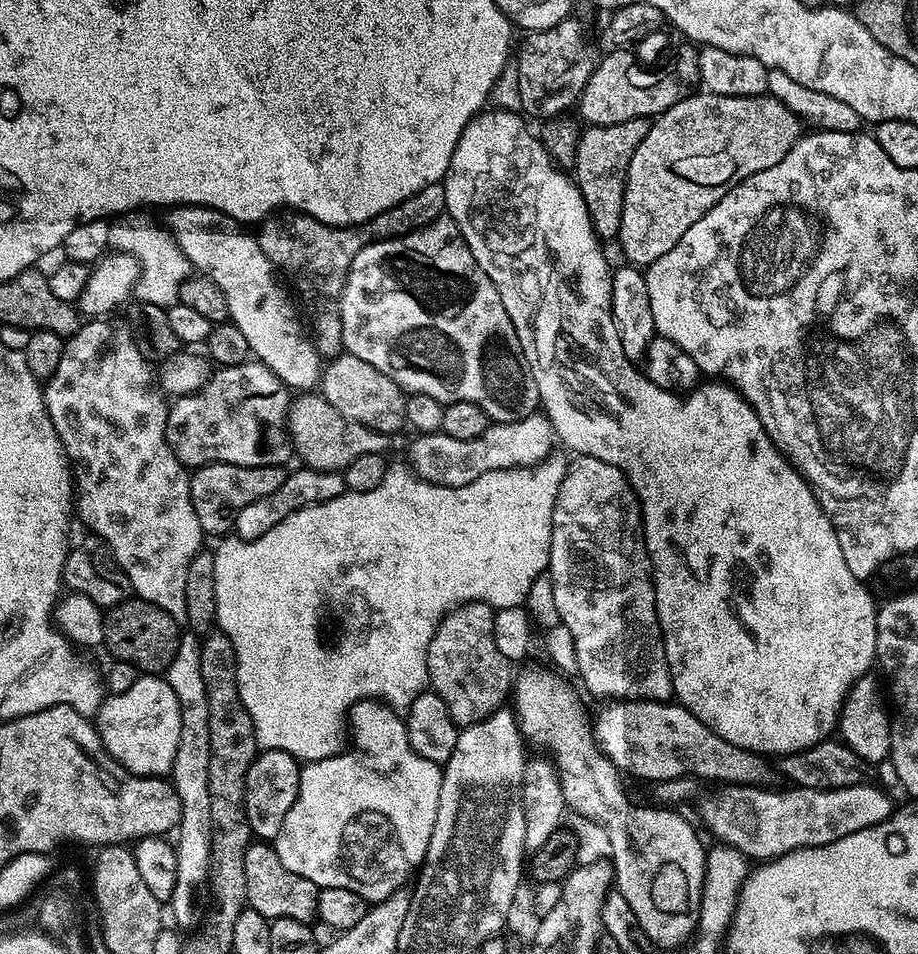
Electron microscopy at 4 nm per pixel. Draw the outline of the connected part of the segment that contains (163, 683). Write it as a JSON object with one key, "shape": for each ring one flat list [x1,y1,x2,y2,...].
{"shape":[[144,674,130,690,117,696,109,695,107,699,99,705,94,723,108,753,133,776,167,777,174,766,182,734,180,703,167,679]]}

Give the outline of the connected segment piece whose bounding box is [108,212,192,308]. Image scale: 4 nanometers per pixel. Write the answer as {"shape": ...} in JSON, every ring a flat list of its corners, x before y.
{"shape":[[139,212,125,215,109,227,108,242,117,251,128,251,140,262,140,276,133,288,133,295,141,303,167,308,179,299,181,282,191,275,191,262,181,250,165,225,158,225]]}

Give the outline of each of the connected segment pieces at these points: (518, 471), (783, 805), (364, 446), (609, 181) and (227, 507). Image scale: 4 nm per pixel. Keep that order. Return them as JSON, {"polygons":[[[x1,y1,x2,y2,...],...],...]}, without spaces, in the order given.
{"polygons":[[[551,454,544,460,532,465,530,468,507,468,506,470,494,470,482,474,482,478,474,478,474,482,470,482,464,486,451,488,442,484,431,484,429,480,421,480,407,463,395,464,389,463,386,470,386,478,382,478,382,482,378,482,378,486,374,486,374,490,366,490,365,492,350,492,345,490,341,496,333,500,327,500,321,504,307,504,304,508,299,508,297,512,292,512,286,518,282,518,282,522,275,524,270,530,266,530,266,534,262,534,253,540,244,540,242,537,232,534,227,538,219,541,220,549,214,552,214,582,216,583,216,624,219,631,224,632,230,638,230,642,236,651,236,681,240,687,240,697,246,706,246,710,250,714,250,718,254,722,254,730,256,731,257,749,269,752,270,750,286,750,286,754,290,754,294,759,301,762,311,762,313,760,321,760,327,756,336,756,345,747,344,736,346,740,346,717,349,715,350,709,344,705,344,692,338,688,344,686,344,680,356,680,356,676,352,674,362,674,362,672,376,672,370,668,390,668,394,672,416,672,416,678,428,678,428,647,436,633,436,627,443,620,447,612,452,611,458,604,467,604,470,600,483,600,493,610,499,610,506,607,521,607,528,596,528,591,532,588,532,583,541,575,542,577,548,570,548,559,550,558,550,546,552,545,552,519,554,518,554,510,556,509,556,499,558,498,558,490,562,486,562,478,568,472,569,461,563,460,558,454]],[[863,782,861,784,856,785,848,785,845,788,836,788,836,789,810,789,810,788,800,788,800,787,789,787,789,792,772,792,776,790,769,790,767,787,764,786,749,786,746,784,733,784,731,786,720,786,716,793,713,796,708,796,704,800,704,805,701,806,700,812,704,815,704,824,706,827,709,828,710,831,713,832,714,835,717,837,715,838,717,841,720,841,723,844,729,844,732,848,738,849,744,856,751,858,753,861,756,862,763,862,765,860,773,860,775,856,785,856,788,852,793,852,794,850,798,850,799,848,817,848,818,846,826,846,830,842,838,842,838,838,846,838,846,834,858,834,858,830,866,830,870,826,878,826,886,817,892,815,894,811,894,803,892,804,892,800,890,797,887,796,886,793,883,792,880,788,875,788,874,785,870,784,871,782]],[[318,392,299,393,291,401,288,412,289,436,293,449,302,458,301,463,314,469,341,471,359,454,378,453,383,455,392,446,391,433,376,431,365,424,354,422,340,414,325,397]],[[622,124,588,126,579,133,574,163,574,179,588,207,592,225,596,227,596,234,601,238,615,237,620,227,620,206,624,197,625,172,628,166,628,158,632,155,633,147,638,140,637,133,632,133,630,129,631,127]],[[204,464,201,468,195,469,190,476,190,498,194,502,194,510,198,514,202,530,211,535,213,532,216,538,223,537,224,528,233,527,242,506,250,506,250,502,258,502,258,498,274,494,274,490,282,486,285,475,285,469,278,464,274,466]]]}

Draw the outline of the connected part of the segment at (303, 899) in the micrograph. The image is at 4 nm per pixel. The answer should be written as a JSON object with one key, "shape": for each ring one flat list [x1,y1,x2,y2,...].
{"shape":[[254,842,246,852,246,894,247,907,258,910,268,921,290,918,311,921,317,915,320,892,314,882,286,870,282,858,278,858,275,847,268,842]]}

